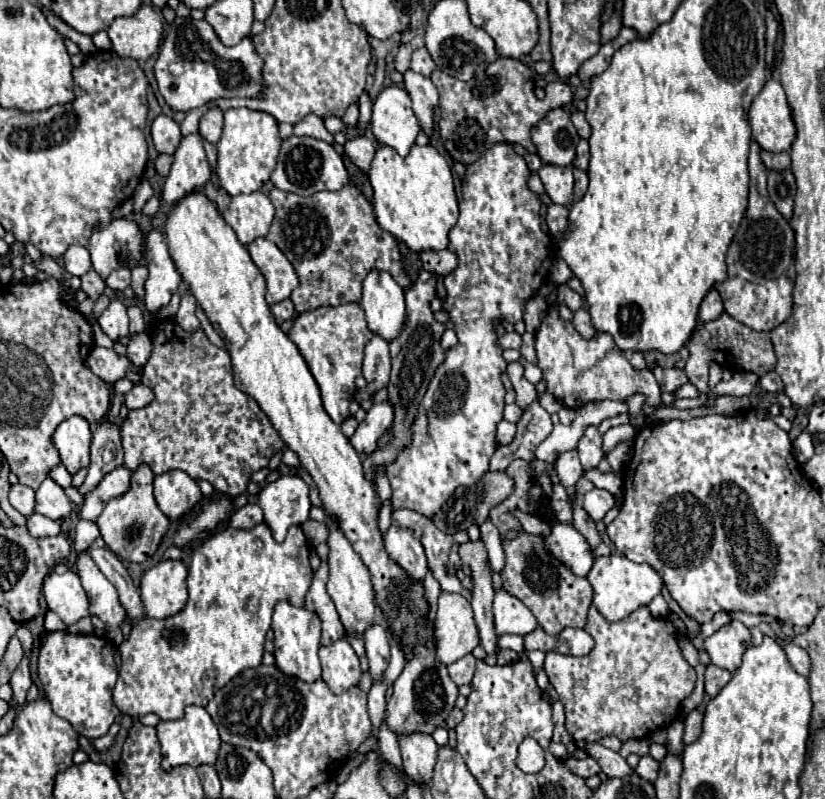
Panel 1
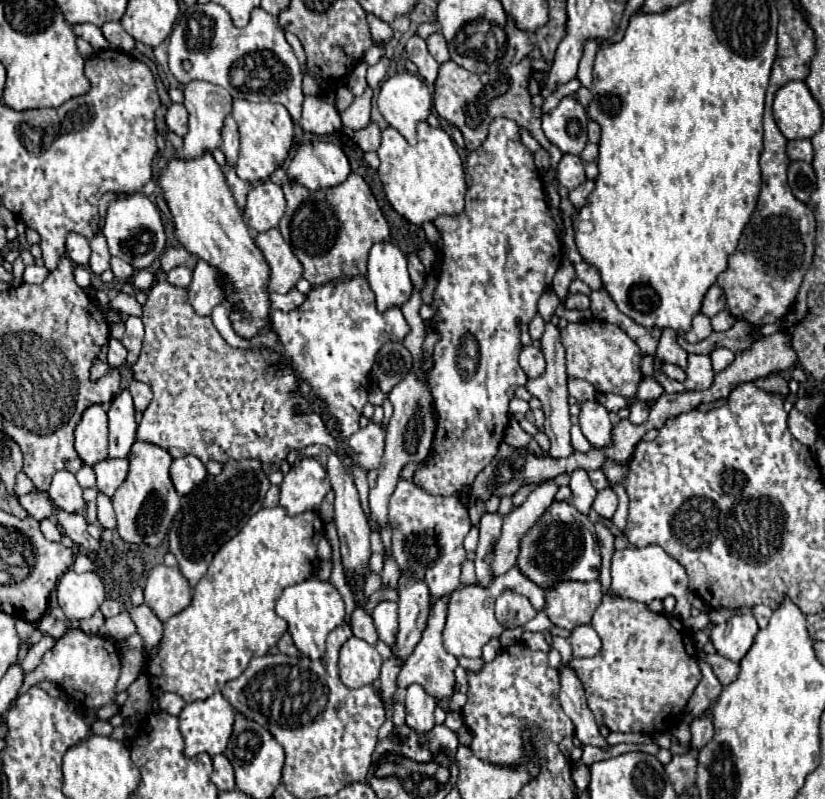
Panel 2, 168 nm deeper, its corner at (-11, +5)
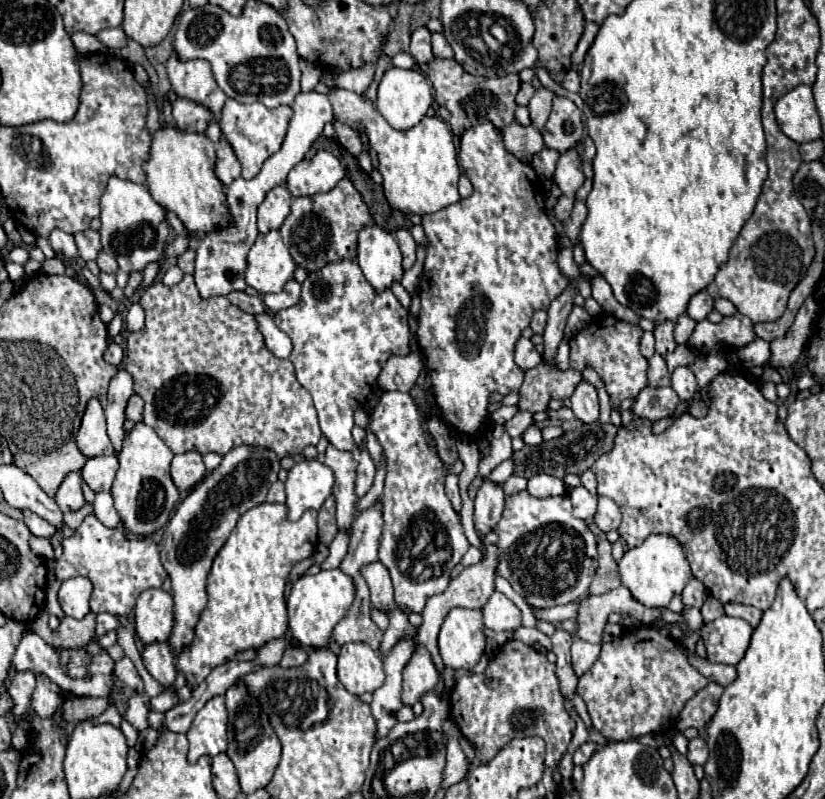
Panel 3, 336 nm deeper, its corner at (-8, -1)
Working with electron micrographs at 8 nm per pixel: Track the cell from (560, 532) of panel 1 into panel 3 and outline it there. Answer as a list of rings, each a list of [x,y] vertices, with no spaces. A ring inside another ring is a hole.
[[[527,491],[505,497],[505,509],[493,529],[497,533],[497,573],[531,605],[547,609],[565,605],[589,591],[597,571],[597,539],[585,521],[573,515],[567,495],[537,499]]]

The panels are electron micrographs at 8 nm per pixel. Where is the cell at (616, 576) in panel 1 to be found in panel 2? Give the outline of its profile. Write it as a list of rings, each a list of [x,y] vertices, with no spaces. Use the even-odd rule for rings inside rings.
[[[648,545],[642,549],[626,547],[622,551],[614,551],[612,555],[612,593],[616,593],[618,597],[650,603],[654,599],[664,599],[668,595],[674,595],[680,605],[680,615],[684,615],[690,613],[690,603],[686,599],[688,595],[686,583],[688,575],[684,567],[658,545]]]

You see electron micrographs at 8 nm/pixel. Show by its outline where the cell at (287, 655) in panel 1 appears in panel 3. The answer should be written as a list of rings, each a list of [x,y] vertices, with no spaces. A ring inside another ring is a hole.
[[[321,569],[315,575],[301,575],[293,587],[287,601],[289,611],[289,631],[303,647],[327,647],[335,623],[347,613],[355,597],[355,581],[343,571]]]

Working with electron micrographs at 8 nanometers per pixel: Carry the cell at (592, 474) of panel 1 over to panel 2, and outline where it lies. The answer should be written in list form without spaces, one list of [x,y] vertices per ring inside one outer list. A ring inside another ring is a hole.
[[[572,425],[572,429],[570,429],[570,437],[572,437],[572,445],[574,445],[576,451],[580,451],[580,453],[590,453],[592,445],[586,441],[586,437],[582,435],[582,431],[580,431],[578,425]]]

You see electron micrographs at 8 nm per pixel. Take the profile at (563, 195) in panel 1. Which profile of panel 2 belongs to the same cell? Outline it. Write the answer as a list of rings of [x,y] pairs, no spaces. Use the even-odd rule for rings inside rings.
[[[564,155],[556,167],[556,181],[558,185],[570,189],[576,189],[580,183],[584,183],[584,165],[578,155]]]

